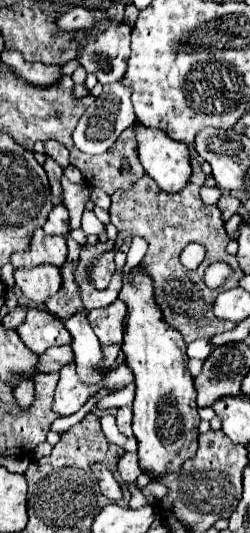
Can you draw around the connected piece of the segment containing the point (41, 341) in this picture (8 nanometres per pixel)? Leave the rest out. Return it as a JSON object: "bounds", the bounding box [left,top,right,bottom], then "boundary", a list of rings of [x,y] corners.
{"bounds":[16,306,72,354],"boundary":[[[24,306],[24,308],[28,312],[28,316],[26,316],[26,322],[16,328],[16,332],[20,334],[22,342],[32,352],[42,354],[50,346],[64,346],[64,344],[72,342],[64,324],[60,320],[56,320],[52,314],[30,308],[30,306]]]}

